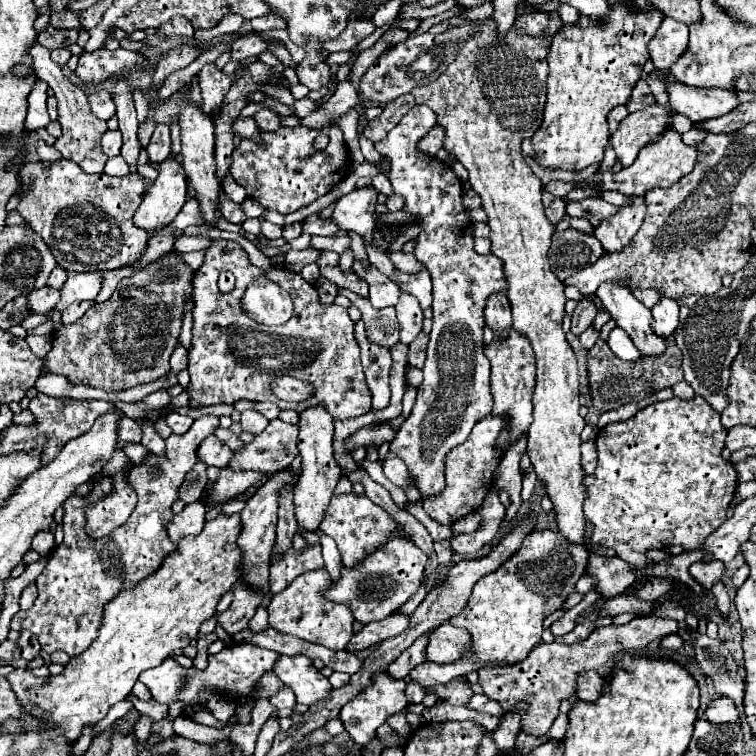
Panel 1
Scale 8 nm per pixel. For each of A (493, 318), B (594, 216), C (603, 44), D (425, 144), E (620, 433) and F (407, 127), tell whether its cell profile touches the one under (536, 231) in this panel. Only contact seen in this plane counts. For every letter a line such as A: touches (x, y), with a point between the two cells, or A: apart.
A: touches (510, 308)
B: apart
C: touches (546, 87)
D: touches (445, 132)
E: touches (584, 503)
F: touches (504, 268)

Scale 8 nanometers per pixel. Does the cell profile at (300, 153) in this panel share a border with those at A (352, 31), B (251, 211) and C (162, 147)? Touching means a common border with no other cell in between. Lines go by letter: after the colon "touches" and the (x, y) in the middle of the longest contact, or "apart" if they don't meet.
A: apart
B: touches (257, 201)
C: apart

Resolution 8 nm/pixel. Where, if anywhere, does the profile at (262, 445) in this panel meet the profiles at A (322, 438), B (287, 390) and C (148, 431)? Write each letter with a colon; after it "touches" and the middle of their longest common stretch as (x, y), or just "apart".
A: touches (296, 440)
B: apart
C: apart

